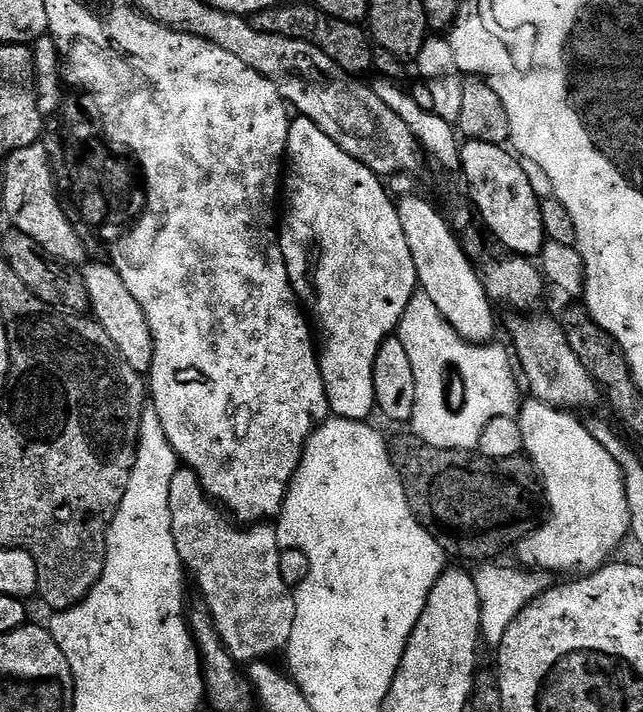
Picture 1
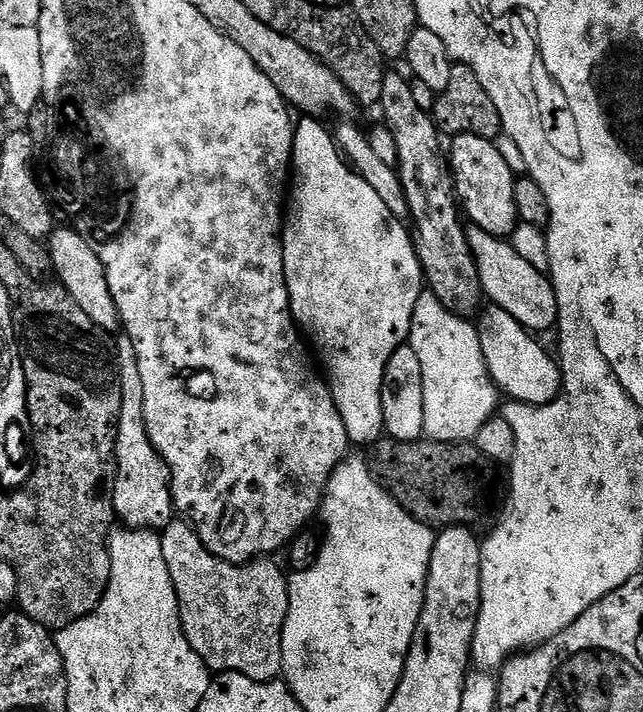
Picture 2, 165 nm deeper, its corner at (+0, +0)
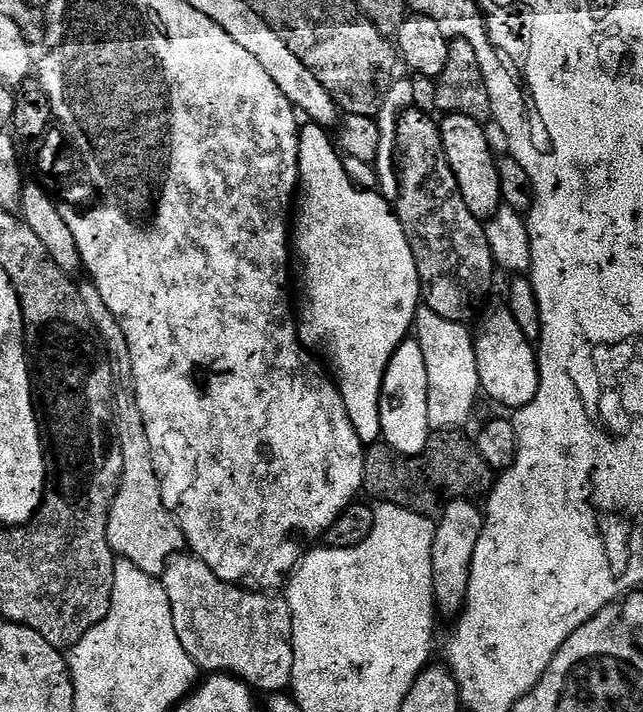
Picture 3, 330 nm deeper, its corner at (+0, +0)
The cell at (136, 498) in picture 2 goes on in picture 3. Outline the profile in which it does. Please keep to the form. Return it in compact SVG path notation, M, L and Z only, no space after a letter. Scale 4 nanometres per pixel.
M87 278L81 280L78 287L82 294L82 302L86 302L86 314L90 314L90 322L94 322L98 330L112 367L114 435L122 450L122 478L108 515L108 541L119 559L134 562L138 570L146 570L146 574L160 578L163 577L169 558L177 555L185 547L184 535L175 515L164 505L160 479L150 450L150 438L146 438L146 422L138 410L136 387L132 384L130 350L126 346L126 334L122 334L118 318L110 314L110 306L106 306L102 294L98 294L98 286L94 286Z

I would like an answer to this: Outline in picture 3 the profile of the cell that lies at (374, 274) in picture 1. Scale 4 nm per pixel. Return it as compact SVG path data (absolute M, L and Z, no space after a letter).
M311 122L305 123L305 125L300 128L298 207L294 212L294 235L290 240L290 248L294 253L294 264L295 267L296 264L300 267L300 284L304 287L304 297L298 300L296 332L300 335L301 345L305 349L319 354L323 363L330 369L331 375L336 381L336 389L342 394L342 402L346 402L346 414L350 414L350 422L354 422L354 430L358 434L358 438L365 446L371 446L381 439L380 391L384 381L384 371L394 354L394 350L398 350L398 346L403 340L409 339L411 332L408 331L411 328L413 331L414 325L418 320L418 309L422 304L418 266L414 262L414 254L410 250L410 242L406 242L406 234L402 230L402 222L396 217L393 205L385 200L379 191L356 187L356 184L352 181L349 169L344 169L344 164L346 165L345 157L338 151L337 145L334 143L333 133L329 129L322 127L321 124Z

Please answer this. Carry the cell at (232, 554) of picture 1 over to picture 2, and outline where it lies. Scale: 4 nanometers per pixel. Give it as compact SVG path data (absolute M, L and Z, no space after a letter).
M174 518L171 520L159 533L159 537L162 542L162 558L166 558L166 567L170 570L170 578L174 582L174 590L178 594L182 630L190 642L190 646L194 646L194 654L198 654L198 658L202 658L204 665L216 674L237 672L238 674L246 674L246 678L255 681L277 679L282 672L282 633L284 632L286 614L288 613L288 576L285 569L283 567L280 569L278 565L271 564L273 561L268 558L257 558L246 564L231 564L230 562L226 562L206 550L206 546L198 538L195 528L183 518Z

